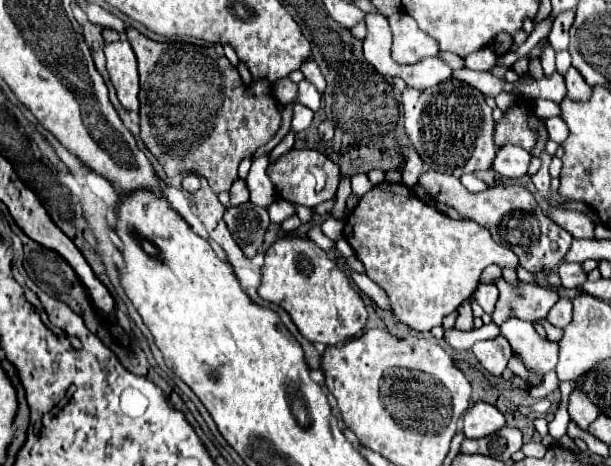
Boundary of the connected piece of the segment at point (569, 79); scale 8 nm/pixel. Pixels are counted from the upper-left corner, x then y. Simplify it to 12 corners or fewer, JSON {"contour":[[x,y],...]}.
{"contour":[[577,68],[565,74],[567,98],[587,100],[591,86],[579,76]]}

